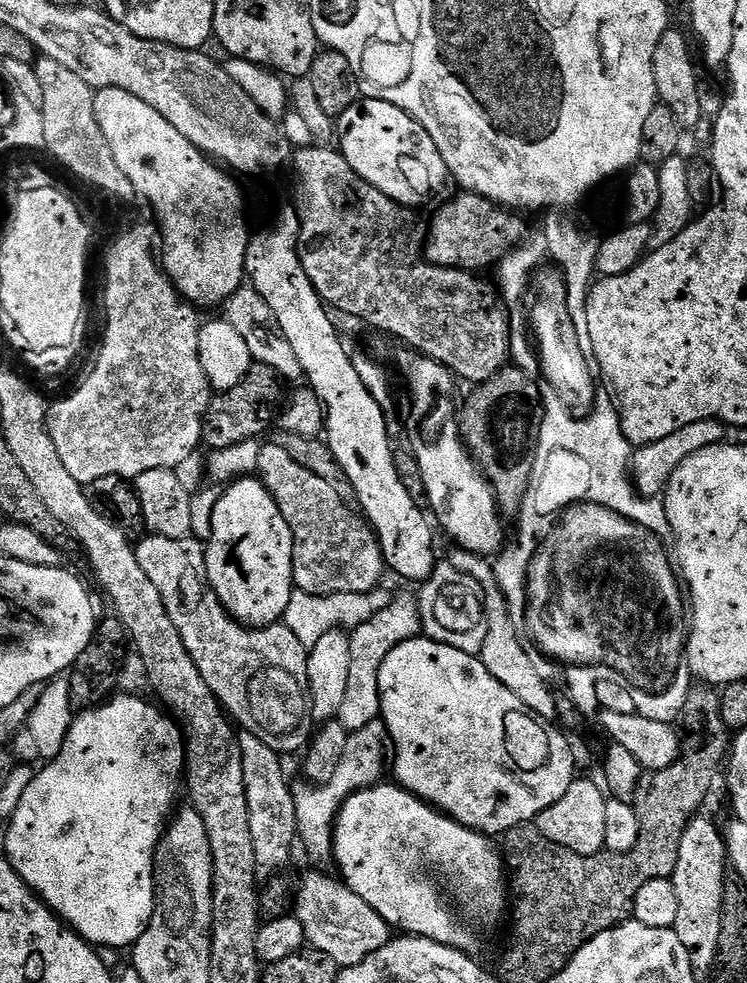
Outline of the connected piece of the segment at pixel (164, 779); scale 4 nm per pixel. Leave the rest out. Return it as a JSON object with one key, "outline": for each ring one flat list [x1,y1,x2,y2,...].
{"outline":[[113,695,107,702,81,711,73,719,61,752,47,761,43,765,45,768,33,775,30,786,26,786,26,794,22,794,22,802,18,802,18,810,12,815,11,820,7,821,8,837,4,840,5,846,8,847,6,855,8,861,12,863,12,869,28,883,28,887,60,917,67,927,100,950,124,947,127,949,135,944,137,938,148,929,148,923,156,909,156,877,154,875,156,847,159,846,165,827,177,807,176,795,182,792,182,777,186,772,186,745,179,723,163,707,155,703,147,704,140,696,120,695]]}

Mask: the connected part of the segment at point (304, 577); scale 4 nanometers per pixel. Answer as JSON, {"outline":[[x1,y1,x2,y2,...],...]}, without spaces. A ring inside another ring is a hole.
{"outline":[[275,442,263,445,258,454,256,467,259,479,268,487,268,493,278,502,278,510,282,510,282,518,292,531,292,582,299,591,315,596,330,594,362,594,376,592,380,579,386,573,384,555,380,553,380,542,372,531,367,519,351,503,347,504,345,497,330,482,322,482,318,474,306,470,306,466,298,466,282,446]]}

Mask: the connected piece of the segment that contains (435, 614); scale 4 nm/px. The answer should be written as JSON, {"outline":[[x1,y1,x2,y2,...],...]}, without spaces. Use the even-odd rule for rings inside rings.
{"outline":[[440,562,432,569,432,575,423,581,424,588,418,595,420,627,427,639,454,646,471,656,479,656,488,633,488,610,485,597,479,596,481,585,469,580,466,574,452,568,451,563]]}

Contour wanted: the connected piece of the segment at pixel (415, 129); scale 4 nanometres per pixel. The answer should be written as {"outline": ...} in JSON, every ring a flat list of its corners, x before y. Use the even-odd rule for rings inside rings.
{"outline":[[382,98,357,99,338,117,338,151,363,180,370,182,370,186,382,190,382,194,394,198,394,202,404,204,407,208,421,210,427,204,435,205,449,195,450,165,441,154,437,140,424,129,423,124,418,123,415,116,406,114]]}

